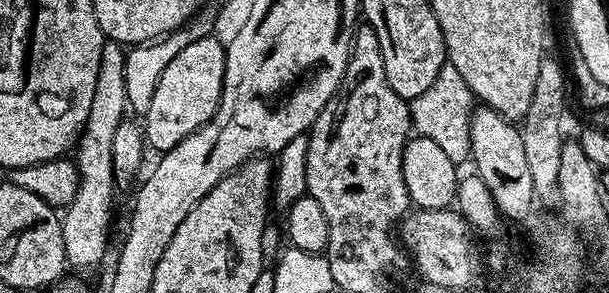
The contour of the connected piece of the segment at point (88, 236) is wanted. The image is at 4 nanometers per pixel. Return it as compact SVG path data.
M104 41L97 72L97 88L93 88L93 104L89 104L89 116L73 154L73 160L79 167L77 196L61 214L65 256L72 271L95 270L107 254L107 237L111 234L111 217L115 214L115 190L117 191L113 168L113 136L125 121L129 110L125 92L126 59L127 55L120 43Z

